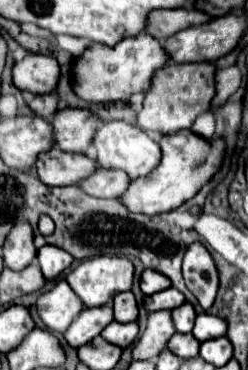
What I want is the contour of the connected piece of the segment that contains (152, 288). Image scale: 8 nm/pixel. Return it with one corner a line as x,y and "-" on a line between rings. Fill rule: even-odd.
144,269
142,277
140,277
140,289
144,295
154,295
158,291
164,291
170,287
170,281
168,277
164,277
162,273
158,271
152,271
152,269

